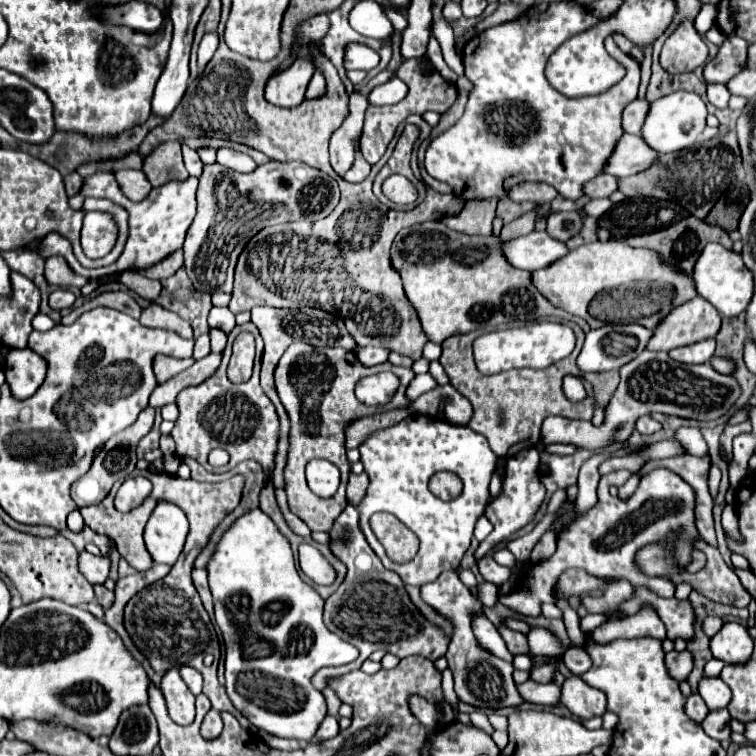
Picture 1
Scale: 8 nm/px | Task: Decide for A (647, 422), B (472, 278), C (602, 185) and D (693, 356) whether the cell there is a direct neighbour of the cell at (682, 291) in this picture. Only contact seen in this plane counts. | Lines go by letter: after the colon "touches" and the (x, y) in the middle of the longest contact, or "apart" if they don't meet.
A: apart
B: touches (551, 302)
C: apart
D: apart

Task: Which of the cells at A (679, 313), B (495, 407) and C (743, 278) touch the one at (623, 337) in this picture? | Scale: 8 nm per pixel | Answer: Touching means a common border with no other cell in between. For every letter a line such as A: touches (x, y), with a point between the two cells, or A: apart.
A: touches (649, 339)
B: touches (582, 370)
C: apart

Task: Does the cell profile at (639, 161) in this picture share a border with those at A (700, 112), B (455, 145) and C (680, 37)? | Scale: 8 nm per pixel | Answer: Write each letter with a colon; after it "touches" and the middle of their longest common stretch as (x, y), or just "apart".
A: touches (650, 145)
B: touches (612, 154)
C: apart

